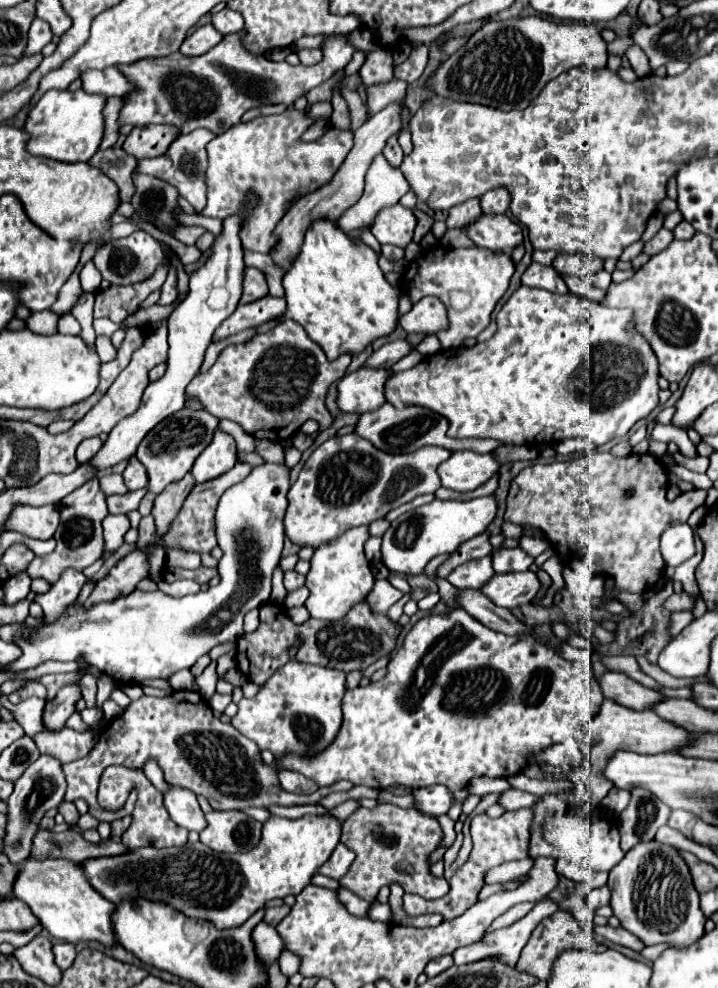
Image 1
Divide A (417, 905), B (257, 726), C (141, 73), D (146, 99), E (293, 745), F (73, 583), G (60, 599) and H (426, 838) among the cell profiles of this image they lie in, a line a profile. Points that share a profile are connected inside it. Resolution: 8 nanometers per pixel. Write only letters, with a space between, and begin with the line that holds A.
A
B E
C D
F G
H

